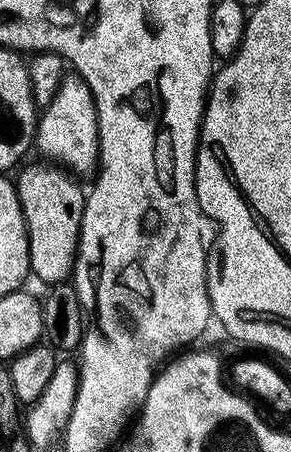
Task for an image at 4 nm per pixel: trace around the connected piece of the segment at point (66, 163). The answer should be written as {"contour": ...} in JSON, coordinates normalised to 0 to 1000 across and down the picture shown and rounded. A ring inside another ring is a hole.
{"contour":[[[268,168],[220,170],[179,226],[144,237],[134,254],[134,281],[120,285],[117,330],[137,332],[165,361],[186,363],[247,387],[309,387],[330,374],[340,354],[340,285],[326,223]]]}

